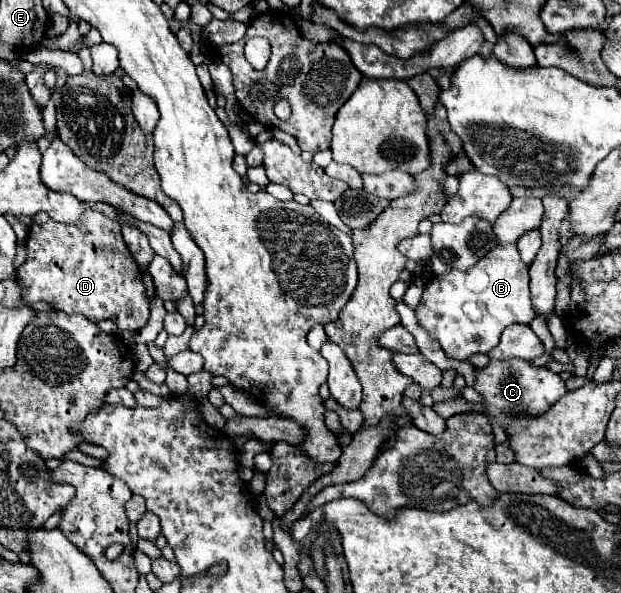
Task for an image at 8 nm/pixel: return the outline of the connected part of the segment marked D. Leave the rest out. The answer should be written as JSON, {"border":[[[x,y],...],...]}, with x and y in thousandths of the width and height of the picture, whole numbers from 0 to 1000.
{"border":[[[150,352],[137,359],[137,379],[98,379],[79,373],[72,359],[63,359],[53,366],[53,373],[56,376],[50,379],[43,403],[43,440],[27,454],[27,474],[34,467],[31,477],[43,511],[53,514],[60,508],[76,508],[95,524],[130,528],[150,545],[182,538],[198,558],[224,558],[233,551],[240,541],[240,504],[233,497],[227,457],[221,454],[221,444],[195,400],[195,383],[188,373],[179,373]]]}

